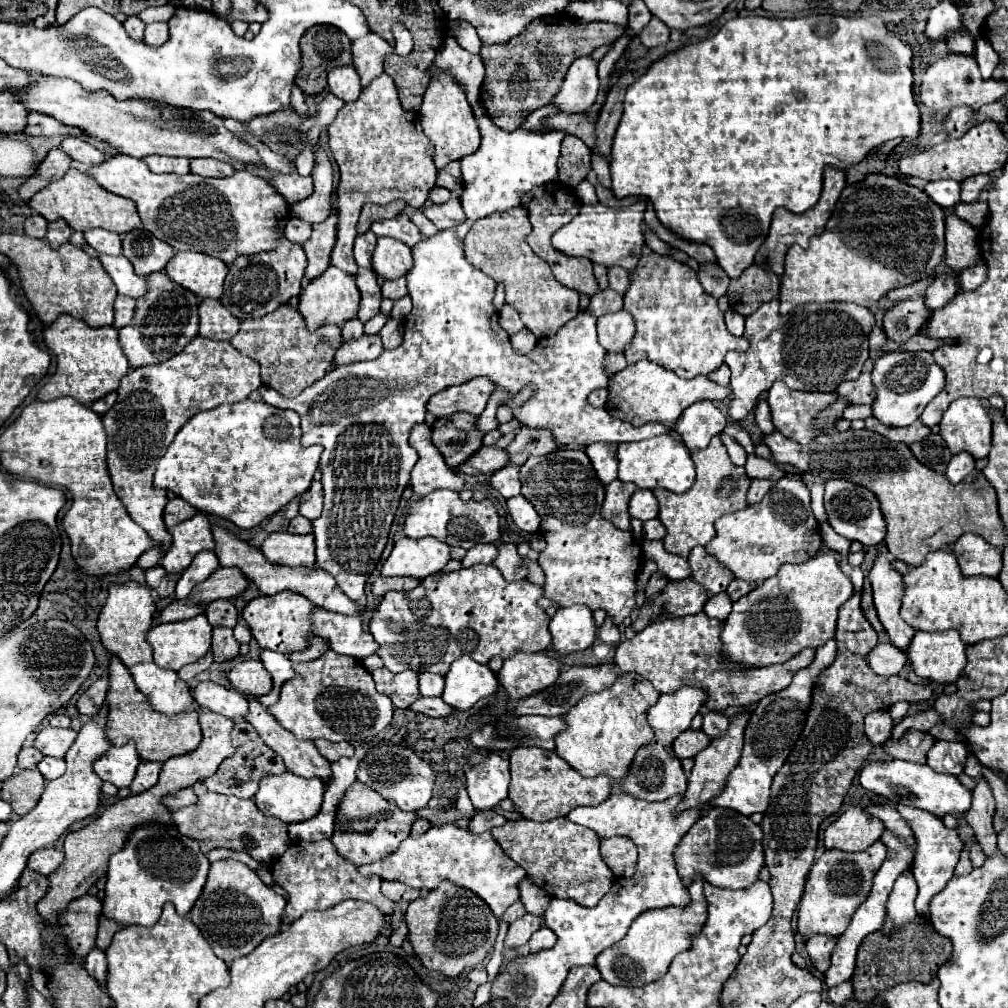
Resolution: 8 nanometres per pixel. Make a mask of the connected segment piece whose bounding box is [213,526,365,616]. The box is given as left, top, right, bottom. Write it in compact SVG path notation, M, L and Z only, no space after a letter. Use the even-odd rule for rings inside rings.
M213 526L213 538L215 538L215 554L219 558L219 564L221 566L233 566L233 568L239 568L263 594L271 596L271 594L277 594L277 592L283 592L283 590L291 590L291 592L297 592L297 594L303 594L305 598L309 598L317 608L323 608L323 610L329 610L329 612L339 612L339 614L347 614L347 616L353 616L353 614L363 614L365 612L365 606L357 604L355 600L351 600L335 582L335 578L325 572L325 570L315 570L315 568L287 568L287 566L275 566L271 562L267 562L261 554L259 548L253 548L249 544L245 544L243 540L235 538L233 534L225 532L223 528L219 526Z

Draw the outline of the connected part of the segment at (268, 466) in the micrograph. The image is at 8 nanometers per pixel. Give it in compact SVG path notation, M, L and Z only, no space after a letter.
M235 402L221 404L213 410L195 414L175 436L165 456L159 460L155 470L155 486L171 490L175 496L181 496L185 502L195 506L205 514L217 514L235 522L239 528L253 528L263 518L275 514L295 496L309 490L313 474L319 466L321 446L301 446L301 428L299 416L293 410L273 408L265 402Z

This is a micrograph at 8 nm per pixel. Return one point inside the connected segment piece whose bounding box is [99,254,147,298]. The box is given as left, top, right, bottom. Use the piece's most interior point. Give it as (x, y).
(128, 283)

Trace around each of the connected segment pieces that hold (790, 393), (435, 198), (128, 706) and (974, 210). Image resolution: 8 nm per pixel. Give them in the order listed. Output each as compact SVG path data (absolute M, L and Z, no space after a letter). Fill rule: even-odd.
M775 382L775 386L767 392L767 404L771 408L775 428L799 442L807 444L811 438L825 430L815 430L811 426L815 414L829 406L837 394L823 394L823 392L797 392L785 386L785 382Z
M433 186L429 190L429 198L431 198L433 204L441 204L441 202L447 202L451 198L451 192L445 190L445 188L441 188L441 186Z
M109 654L109 692L107 692L107 706L109 706L109 718L107 718L107 738L113 742L113 746L125 746L127 742L135 742L137 752L143 760L153 762L165 762L171 756L187 754L195 750L201 742L201 728L197 722L197 712L189 710L185 714L165 716L149 704L149 700L139 692L139 688L133 682L131 672L123 662Z
M975 200L975 202L959 202L955 206L955 214L969 222L975 230L981 230L989 218L989 206L985 200Z

